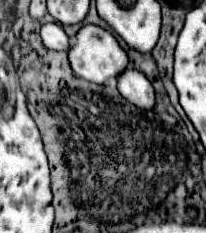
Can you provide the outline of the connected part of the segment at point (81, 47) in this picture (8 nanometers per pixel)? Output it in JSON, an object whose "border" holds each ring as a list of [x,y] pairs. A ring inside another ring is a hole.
{"border":[[[92,24],[76,34],[76,44],[68,50],[68,58],[76,76],[94,84],[106,84],[128,66],[128,56],[118,40]]]}

